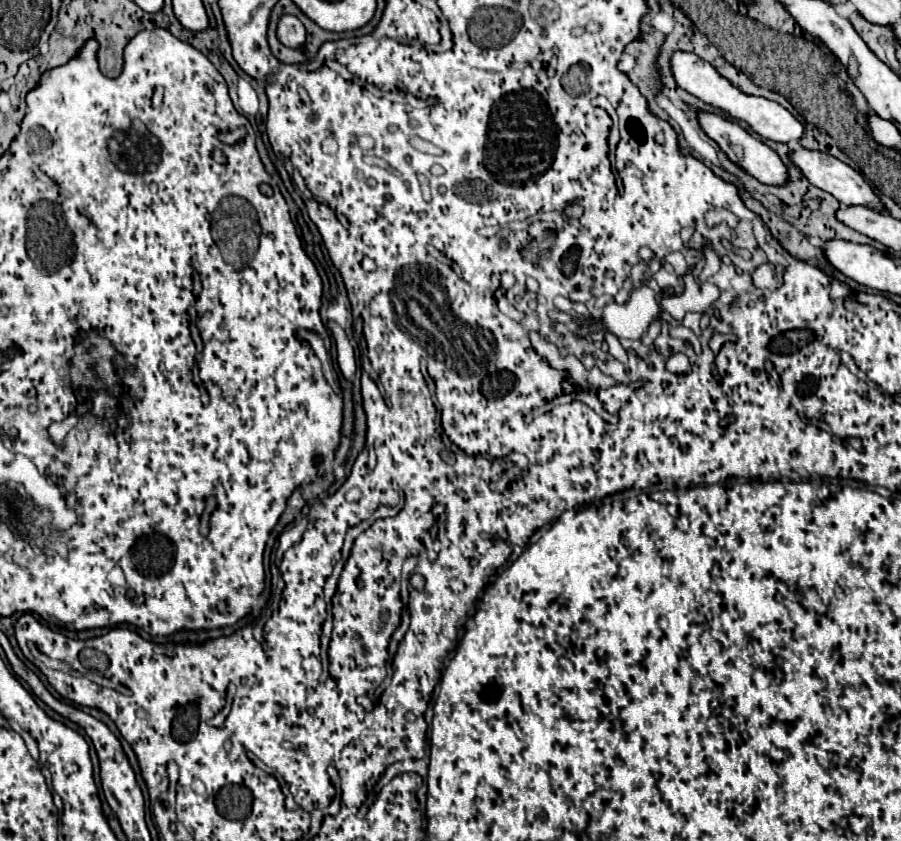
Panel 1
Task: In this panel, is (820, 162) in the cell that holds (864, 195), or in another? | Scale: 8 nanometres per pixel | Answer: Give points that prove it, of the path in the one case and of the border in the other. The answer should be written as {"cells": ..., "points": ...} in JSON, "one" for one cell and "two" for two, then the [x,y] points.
{"cells":"one","points":[[839,183]]}

